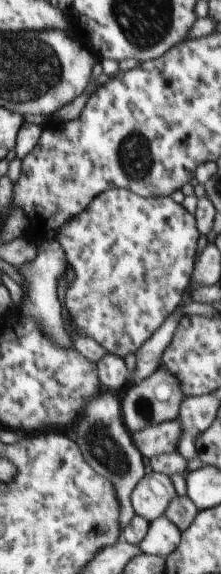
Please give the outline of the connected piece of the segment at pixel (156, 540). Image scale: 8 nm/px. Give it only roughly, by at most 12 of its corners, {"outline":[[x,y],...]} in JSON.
{"outline":[[165,516],[149,522],[140,549],[169,556],[181,531]]}

